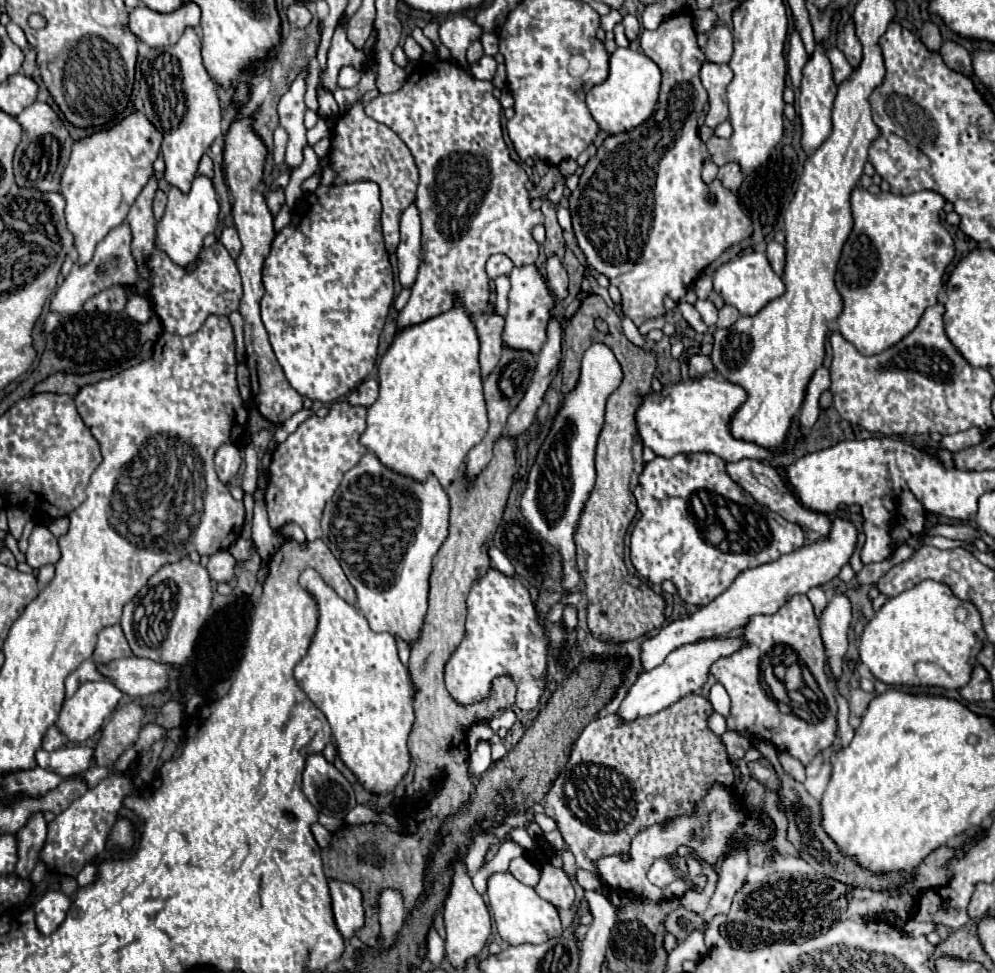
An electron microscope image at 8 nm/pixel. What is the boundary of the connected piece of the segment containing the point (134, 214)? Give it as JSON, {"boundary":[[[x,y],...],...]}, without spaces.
{"boundary":[[[150,176],[148,184],[142,188],[140,196],[136,198],[128,214],[128,224],[134,234],[132,250],[142,276],[148,276],[148,270],[144,268],[144,258],[154,250],[154,238],[156,238],[156,220],[152,214],[152,200],[156,190],[158,190],[158,182],[154,176]]]}

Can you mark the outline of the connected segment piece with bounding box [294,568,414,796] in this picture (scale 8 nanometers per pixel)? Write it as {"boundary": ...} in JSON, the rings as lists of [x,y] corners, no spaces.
{"boundary":[[[306,568],[300,574],[300,584],[312,592],[318,602],[318,628],[308,648],[308,654],[294,668],[294,676],[308,698],[324,712],[332,728],[336,750],[342,762],[354,772],[358,782],[374,796],[388,796],[402,782],[404,774],[410,768],[408,736],[414,722],[414,700],[412,686],[406,666],[400,662],[396,652],[396,640],[392,634],[382,634],[370,630],[366,618],[358,612],[356,606],[344,602],[320,576],[316,570]]]}

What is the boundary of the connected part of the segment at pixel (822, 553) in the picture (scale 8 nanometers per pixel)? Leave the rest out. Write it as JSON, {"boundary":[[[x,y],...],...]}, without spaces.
{"boundary":[[[836,518],[828,538],[806,544],[802,546],[802,550],[796,550],[794,554],[786,554],[774,562],[742,570],[734,580],[734,584],[718,598],[714,598],[710,604],[698,608],[688,618],[670,622],[660,630],[656,638],[646,640],[642,644],[642,668],[652,670],[654,666],[662,664],[672,650],[684,644],[712,638],[712,636],[722,636],[732,630],[740,630],[756,614],[764,614],[764,616],[776,614],[780,606],[786,604],[786,600],[790,600],[794,594],[806,594],[810,588],[822,586],[832,578],[836,578],[840,568],[848,562],[850,554],[854,552],[854,546],[856,546],[856,528],[850,522]]]}

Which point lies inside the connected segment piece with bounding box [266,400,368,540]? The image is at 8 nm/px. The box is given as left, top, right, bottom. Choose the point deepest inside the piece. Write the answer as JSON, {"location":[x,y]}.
{"location":[306,469]}

